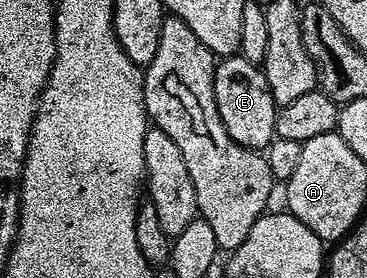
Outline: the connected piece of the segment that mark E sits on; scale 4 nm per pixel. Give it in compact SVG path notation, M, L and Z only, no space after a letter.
M228 56L217 61L214 96L222 124L239 146L245 146L247 150L263 151L272 143L276 137L278 107L263 69L257 63L239 56Z

